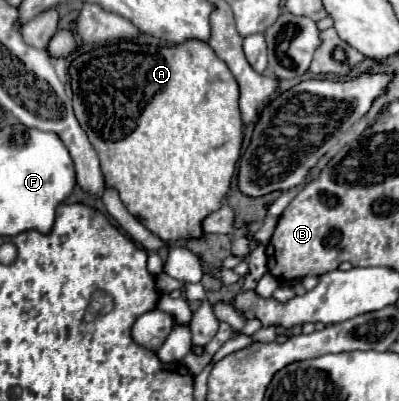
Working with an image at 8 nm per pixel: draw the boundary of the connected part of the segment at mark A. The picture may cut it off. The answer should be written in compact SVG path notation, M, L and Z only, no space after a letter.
M190 40L180 46L150 46L146 42L112 42L104 44L98 50L92 52L82 52L72 60L70 64L70 84L74 90L74 114L88 134L92 146L98 152L100 158L100 168L104 174L104 184L106 188L114 188L120 194L122 204L128 208L128 212L140 220L154 236L158 236L164 242L176 242L176 240L198 240L204 236L202 232L202 220L210 214L216 212L222 202L226 200L230 192L230 182L236 172L236 162L240 158L240 148L242 148L242 118L238 110L238 82L234 80L234 74L218 56L214 56L214 50L206 42Z

